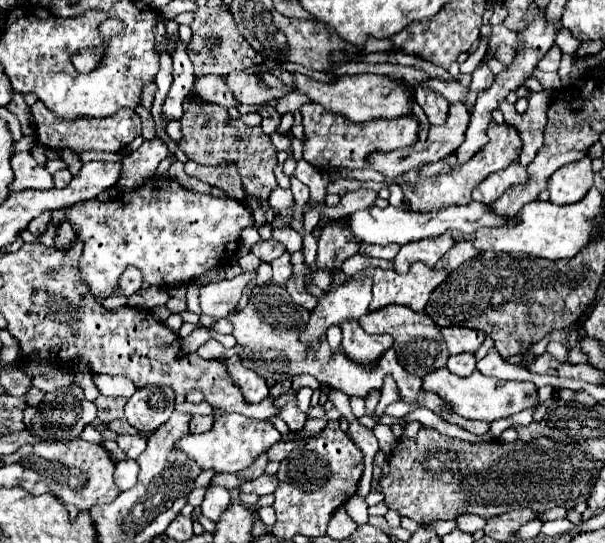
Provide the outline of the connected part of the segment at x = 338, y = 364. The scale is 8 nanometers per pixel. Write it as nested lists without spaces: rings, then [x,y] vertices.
[[[262,284],[260,290],[262,290],[260,302],[250,300],[244,310],[234,310],[228,316],[228,320],[234,326],[232,336],[236,338],[236,342],[240,346],[238,356],[242,360],[242,364],[246,368],[250,368],[252,372],[258,372],[258,376],[274,378],[276,382],[282,382],[282,380],[294,378],[298,374],[312,374],[314,378],[318,378],[318,382],[324,382],[336,390],[342,390],[348,396],[366,396],[374,388],[380,390],[382,378],[386,374],[392,374],[400,388],[400,396],[404,402],[412,402],[412,400],[420,402],[424,408],[430,408],[436,414],[440,414],[442,410],[450,410],[450,406],[446,402],[440,402],[440,398],[434,392],[422,390],[420,376],[414,376],[408,370],[404,370],[392,348],[380,358],[380,362],[374,368],[364,368],[364,366],[352,362],[344,352],[332,354],[326,338],[322,338],[322,346],[318,348],[316,354],[306,354],[306,346],[300,344],[298,336],[306,328],[308,310],[302,308],[300,304],[296,304],[284,286]]]

